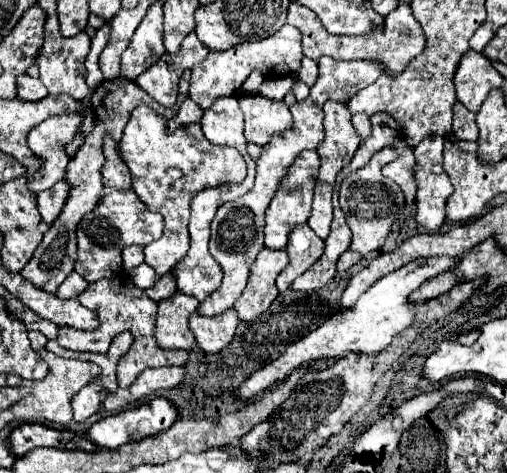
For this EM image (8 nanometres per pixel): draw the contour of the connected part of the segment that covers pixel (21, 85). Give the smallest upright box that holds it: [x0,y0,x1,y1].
[17,74,47,102]

